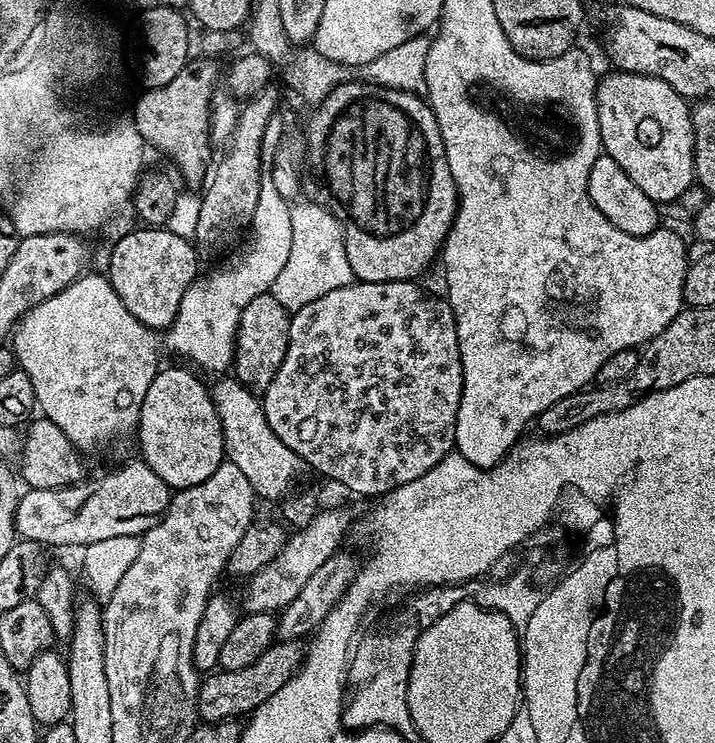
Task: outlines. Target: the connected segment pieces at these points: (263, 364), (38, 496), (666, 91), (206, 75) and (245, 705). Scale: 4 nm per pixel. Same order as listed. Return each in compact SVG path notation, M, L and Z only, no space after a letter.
M271 291L258 294L246 305L246 310L242 310L236 331L236 353L232 356L232 368L235 379L251 392L263 394L270 382L274 382L274 374L278 374L278 366L282 366L282 358L286 358L291 321L289 309L284 308Z
M135 459L97 480L88 478L69 488L28 488L16 507L17 537L41 546L53 544L56 548L68 548L71 544L83 546L106 538L143 536L158 526L174 492L143 459Z
M612 70L609 76L601 75L596 85L594 101L594 123L598 133L598 144L606 151L607 159L618 162L626 174L641 188L657 206L665 206L671 200L679 201L696 180L696 139L692 125L692 108L689 101L662 78L646 74L634 74Z
M212 58L189 59L188 65L166 86L141 91L136 100L134 119L136 129L149 149L157 148L164 156L169 156L180 171L179 179L188 184L205 183L210 172L208 159L212 156L214 145L210 130L212 97L217 95L216 63Z
M276 640L267 650L254 658L250 666L242 670L220 670L208 674L200 681L200 693L196 699L196 710L199 719L205 724L217 724L219 720L234 720L247 717L255 708L262 706L298 671L306 655L306 648L299 640Z

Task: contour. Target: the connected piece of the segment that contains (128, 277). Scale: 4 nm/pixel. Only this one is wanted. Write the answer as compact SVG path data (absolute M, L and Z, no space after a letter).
M139 226L112 248L106 275L126 310L147 328L167 330L180 316L182 298L196 281L198 257L192 240L178 238L167 226Z

